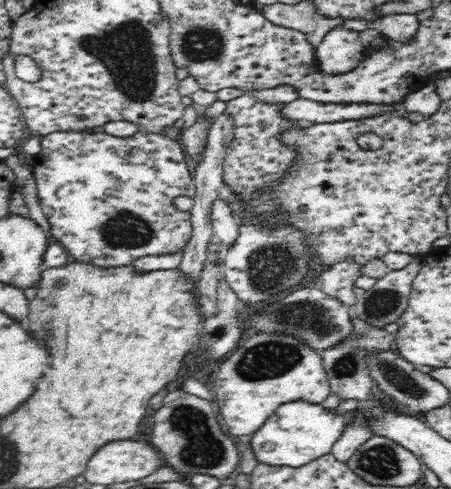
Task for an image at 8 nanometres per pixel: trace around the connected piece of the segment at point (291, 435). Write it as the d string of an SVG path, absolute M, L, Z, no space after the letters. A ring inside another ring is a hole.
M286 402L278 406L270 418L248 438L248 442L258 462L268 466L291 466L298 468L331 452L341 432L353 423L357 409L336 414L320 404L309 402Z

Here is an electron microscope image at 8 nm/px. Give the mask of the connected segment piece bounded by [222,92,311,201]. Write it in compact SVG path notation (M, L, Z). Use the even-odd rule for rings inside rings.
M245 92L238 98L225 103L224 113L232 117L234 136L228 142L226 158L222 162L222 167L224 167L222 179L232 192L247 201L256 191L277 185L297 155L279 140L279 134L288 129L310 126L311 123L284 118L281 115L281 108L285 104L264 103Z

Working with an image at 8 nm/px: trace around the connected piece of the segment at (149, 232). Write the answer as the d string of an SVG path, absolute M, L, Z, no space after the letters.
M140 130L126 138L120 138L104 131L99 133L91 131L56 131L43 136L40 146L40 152L33 156L31 161L36 181L36 191L38 191L38 199L40 199L40 207L42 207L44 215L50 221L50 234L58 239L60 245L69 253L70 257L74 257L80 263L90 263L93 266L108 269L109 267L132 265L132 262L145 256L176 254L176 252L183 252L186 249L193 232L191 211L179 211L174 206L174 198L178 198L178 196L194 198L196 196L196 185L193 179L192 164L186 156L179 137L172 139L160 133L152 133L146 130Z

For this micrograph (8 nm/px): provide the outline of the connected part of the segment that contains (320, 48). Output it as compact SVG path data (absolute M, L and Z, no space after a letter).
M334 28L316 48L318 69L326 74L342 74L354 70L365 57L365 50L358 31Z

